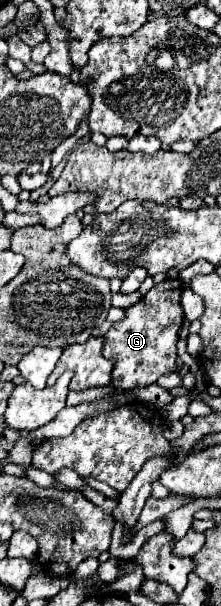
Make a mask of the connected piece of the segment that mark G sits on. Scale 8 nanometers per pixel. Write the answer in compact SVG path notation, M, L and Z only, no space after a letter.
M165 280L155 284L145 298L141 298L135 306L127 308L127 318L121 322L113 322L109 332L105 334L103 356L115 360L113 368L113 388L131 390L137 386L149 386L157 382L159 376L171 374L177 370L177 336L183 324L181 310L181 292L183 284L179 280Z

